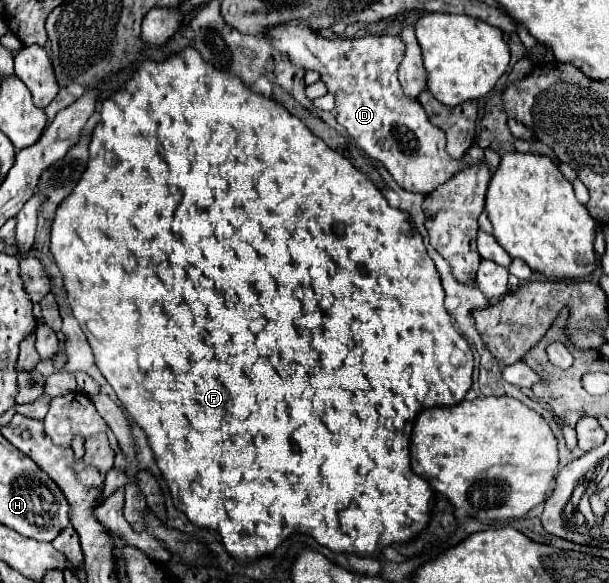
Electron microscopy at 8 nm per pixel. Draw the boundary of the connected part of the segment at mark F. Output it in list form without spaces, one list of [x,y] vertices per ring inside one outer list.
[[[186,49],[178,55],[172,55],[170,59],[156,63],[156,61],[144,61],[140,69],[128,79],[126,87],[120,91],[110,93],[108,99],[102,101],[102,121],[96,125],[92,133],[92,143],[90,143],[90,163],[88,169],[84,171],[82,179],[74,187],[72,195],[62,201],[62,205],[56,211],[54,223],[52,223],[52,255],[64,275],[66,291],[68,291],[68,303],[72,307],[74,317],[80,323],[80,329],[84,331],[100,373],[106,377],[106,381],[112,385],[116,391],[116,397],[122,401],[126,413],[134,419],[134,423],[146,433],[148,445],[154,453],[156,465],[162,473],[162,477],[168,483],[174,507],[182,511],[192,525],[202,527],[202,529],[216,529],[222,537],[224,549],[240,563],[248,565],[264,555],[274,553],[274,549],[286,541],[294,531],[312,535],[320,545],[328,547],[334,553],[344,553],[344,555],[380,555],[384,547],[392,543],[408,543],[412,541],[420,531],[424,531],[430,523],[430,501],[432,501],[432,487],[428,481],[424,481],[420,475],[416,475],[410,469],[410,435],[414,427],[414,419],[418,413],[430,407],[452,407],[458,405],[466,393],[472,387],[472,369],[474,369],[474,359],[472,351],[466,343],[466,339],[454,329],[450,315],[444,309],[444,289],[440,285],[440,275],[436,271],[434,261],[428,257],[426,247],[422,243],[422,237],[418,231],[414,231],[408,213],[394,209],[388,205],[386,197],[378,191],[378,187],[354,165],[342,157],[340,153],[332,151],[320,137],[316,137],[298,117],[290,115],[278,101],[266,99],[252,89],[248,89],[240,79],[222,73],[208,65],[196,49]]]

